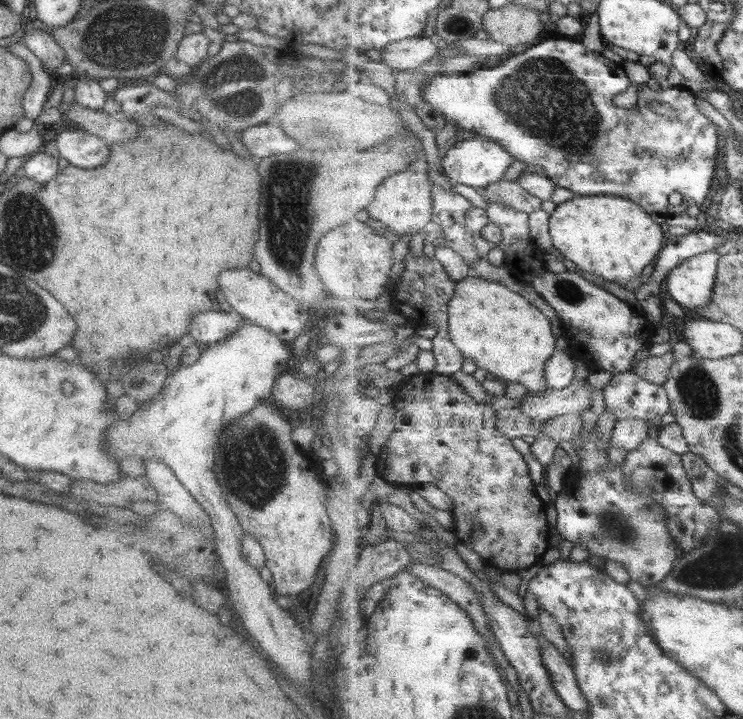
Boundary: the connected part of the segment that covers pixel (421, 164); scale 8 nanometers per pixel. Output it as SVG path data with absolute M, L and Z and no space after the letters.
M425 157L415 160L405 172L396 174L379 186L378 196L370 205L370 212L374 218L372 222L382 222L387 226L388 233L417 234L433 226L434 218L434 185L428 171L430 164Z

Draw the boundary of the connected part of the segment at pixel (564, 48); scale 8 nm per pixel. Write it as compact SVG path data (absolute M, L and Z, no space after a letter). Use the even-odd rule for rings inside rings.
M567 38L548 39L540 44L523 50L517 50L512 55L506 57L504 62L499 60L490 65L483 65L476 68L472 72L445 72L439 71L434 78L428 80L428 84L424 86L424 100L430 101L438 111L442 111L450 121L458 123L462 130L474 131L476 136L490 137L494 141L498 141L516 157L516 160L524 161L527 165L533 164L542 166L547 175L558 186L569 188L576 195L596 196L596 195L616 195L624 196L624 198L632 198L636 202L640 202L650 214L652 212L660 212L662 216L675 216L689 212L692 205L702 206L712 190L712 182L716 176L716 164L718 164L718 154L720 154L720 133L721 128L708 115L702 112L696 95L683 86L670 87L666 91L652 90L648 83L638 86L640 91L640 105L636 108L620 108L616 106L616 96L626 92L634 83L630 80L630 76L626 74L621 63L614 62L610 58L606 58L603 53L590 50L582 41L575 41ZM652 102L664 102L664 104L672 104L678 110L678 117L666 117L652 109ZM674 193L680 193L683 196L683 202L678 205L672 205L670 196Z

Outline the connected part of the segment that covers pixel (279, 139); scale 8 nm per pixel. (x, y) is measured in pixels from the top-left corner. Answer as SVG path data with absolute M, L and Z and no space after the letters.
M261 123L246 128L240 132L240 139L251 154L260 159L300 150L300 144L288 137L278 123Z

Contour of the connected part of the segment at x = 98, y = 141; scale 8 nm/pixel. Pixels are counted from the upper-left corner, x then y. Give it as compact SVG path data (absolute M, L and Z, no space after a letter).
M84 129L64 130L57 135L56 144L63 163L86 170L103 166L111 151L102 137Z

